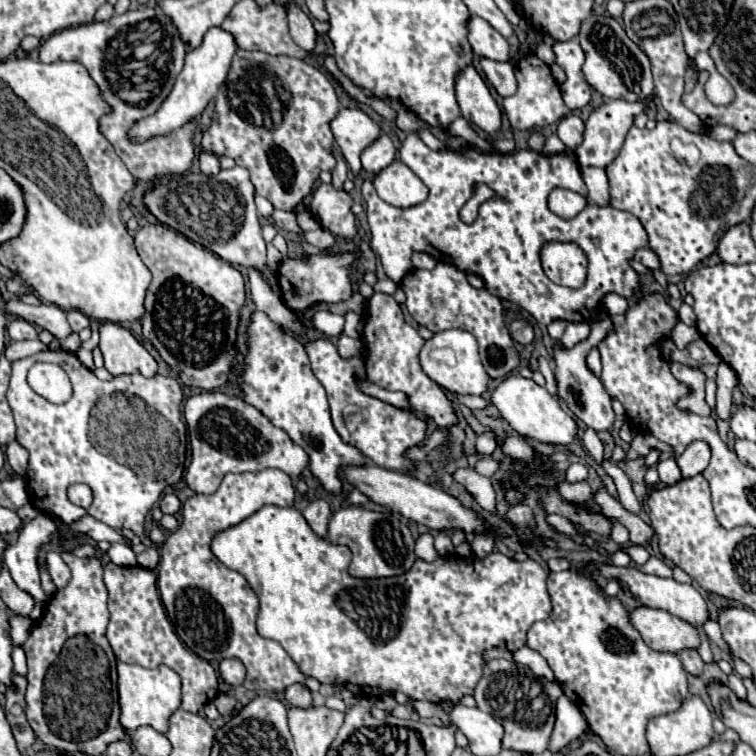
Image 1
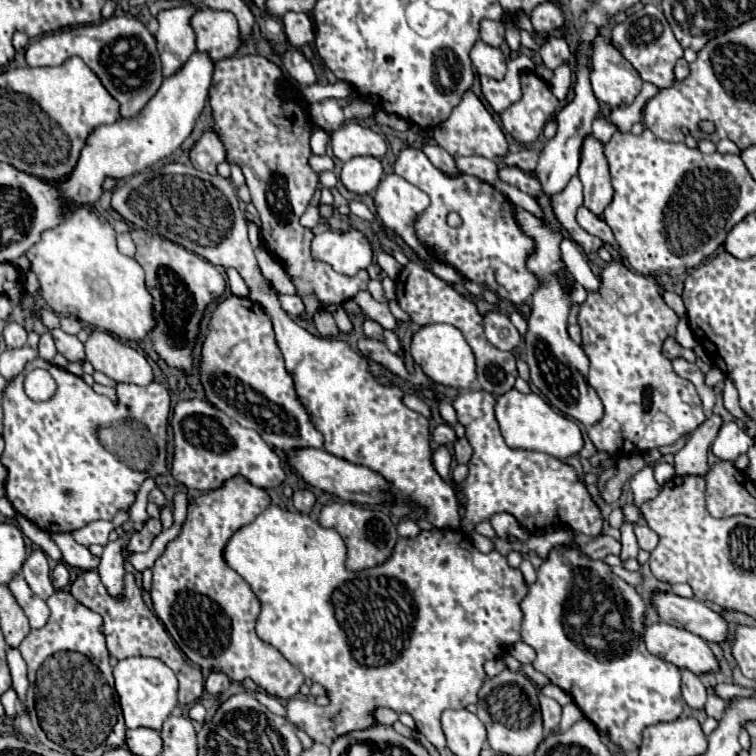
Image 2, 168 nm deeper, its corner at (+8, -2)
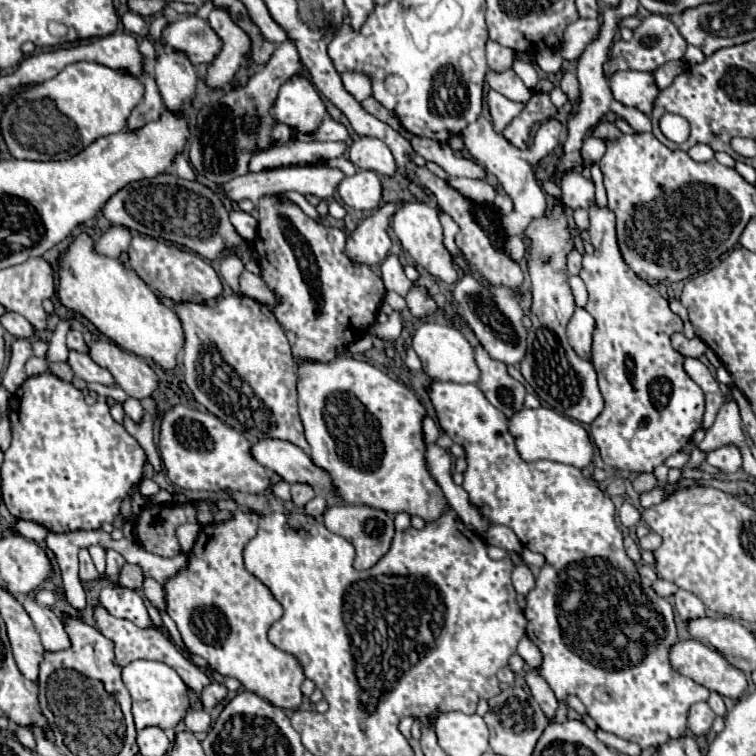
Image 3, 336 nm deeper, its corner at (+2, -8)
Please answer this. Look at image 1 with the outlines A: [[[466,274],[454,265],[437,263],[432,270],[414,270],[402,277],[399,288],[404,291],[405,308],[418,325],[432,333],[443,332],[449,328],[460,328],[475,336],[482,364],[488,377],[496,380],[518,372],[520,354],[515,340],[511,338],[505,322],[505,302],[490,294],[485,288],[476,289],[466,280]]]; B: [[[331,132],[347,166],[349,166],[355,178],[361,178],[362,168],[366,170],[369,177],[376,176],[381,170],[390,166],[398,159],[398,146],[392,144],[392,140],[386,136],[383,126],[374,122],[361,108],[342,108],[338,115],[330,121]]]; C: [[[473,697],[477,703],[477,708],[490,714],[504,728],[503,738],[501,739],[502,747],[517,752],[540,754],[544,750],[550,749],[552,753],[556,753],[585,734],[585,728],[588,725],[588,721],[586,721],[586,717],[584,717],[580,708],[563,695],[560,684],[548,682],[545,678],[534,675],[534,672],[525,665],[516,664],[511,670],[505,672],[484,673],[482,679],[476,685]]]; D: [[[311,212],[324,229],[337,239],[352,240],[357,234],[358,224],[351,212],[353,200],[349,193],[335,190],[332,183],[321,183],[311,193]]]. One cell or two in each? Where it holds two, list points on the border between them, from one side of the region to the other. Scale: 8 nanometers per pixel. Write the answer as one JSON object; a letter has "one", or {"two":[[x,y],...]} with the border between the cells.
{"A":"one","B":{"two":[[383,131],[360,154],[359,159],[362,167]]},"C":{"two":[[562,695],[555,701],[555,719],[549,737],[549,748]]},"D":"one"}

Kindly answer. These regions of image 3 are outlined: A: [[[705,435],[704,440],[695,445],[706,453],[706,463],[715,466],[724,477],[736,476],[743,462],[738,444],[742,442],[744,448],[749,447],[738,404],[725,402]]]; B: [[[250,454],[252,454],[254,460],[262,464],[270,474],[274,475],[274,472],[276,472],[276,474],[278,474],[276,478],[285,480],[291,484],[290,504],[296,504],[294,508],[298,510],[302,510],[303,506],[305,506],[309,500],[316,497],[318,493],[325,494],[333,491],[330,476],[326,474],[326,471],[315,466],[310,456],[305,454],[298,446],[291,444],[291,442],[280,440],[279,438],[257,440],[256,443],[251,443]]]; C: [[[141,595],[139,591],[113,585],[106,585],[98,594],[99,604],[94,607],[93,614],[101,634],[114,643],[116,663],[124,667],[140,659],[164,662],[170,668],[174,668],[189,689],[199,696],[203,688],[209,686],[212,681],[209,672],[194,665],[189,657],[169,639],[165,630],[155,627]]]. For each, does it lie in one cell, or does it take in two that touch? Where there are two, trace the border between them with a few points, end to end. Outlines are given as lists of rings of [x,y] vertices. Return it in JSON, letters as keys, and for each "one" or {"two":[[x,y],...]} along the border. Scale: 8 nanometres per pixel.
{"A":{"two":[[737,448],[734,445],[728,444],[711,449],[706,453]]},"B":{"two":[[291,485],[295,481],[309,483],[319,492]]},"C":{"two":[[98,604],[102,605],[112,615],[129,619],[140,627],[154,627]]}}

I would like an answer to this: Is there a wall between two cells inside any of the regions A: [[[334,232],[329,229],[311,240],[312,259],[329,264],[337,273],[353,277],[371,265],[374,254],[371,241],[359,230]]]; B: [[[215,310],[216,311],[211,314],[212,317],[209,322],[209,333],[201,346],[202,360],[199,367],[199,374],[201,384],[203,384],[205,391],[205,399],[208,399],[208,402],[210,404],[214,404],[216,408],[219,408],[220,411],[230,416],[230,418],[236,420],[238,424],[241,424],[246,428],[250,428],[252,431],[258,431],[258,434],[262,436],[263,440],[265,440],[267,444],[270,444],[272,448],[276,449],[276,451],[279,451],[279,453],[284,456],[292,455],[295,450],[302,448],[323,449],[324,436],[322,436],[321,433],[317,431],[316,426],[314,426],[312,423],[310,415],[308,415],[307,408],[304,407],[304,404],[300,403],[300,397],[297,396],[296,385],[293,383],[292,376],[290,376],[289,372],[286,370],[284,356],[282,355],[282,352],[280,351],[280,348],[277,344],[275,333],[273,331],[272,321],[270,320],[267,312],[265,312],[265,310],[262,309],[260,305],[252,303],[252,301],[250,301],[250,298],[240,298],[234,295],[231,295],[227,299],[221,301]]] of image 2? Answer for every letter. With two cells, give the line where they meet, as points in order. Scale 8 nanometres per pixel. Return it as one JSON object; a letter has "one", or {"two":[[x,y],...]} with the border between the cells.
{"A":"one","B":"one"}

